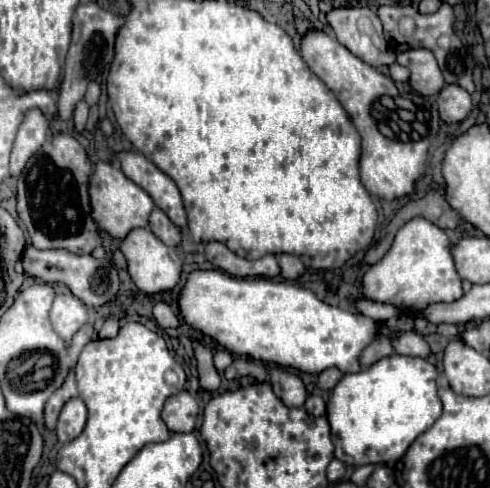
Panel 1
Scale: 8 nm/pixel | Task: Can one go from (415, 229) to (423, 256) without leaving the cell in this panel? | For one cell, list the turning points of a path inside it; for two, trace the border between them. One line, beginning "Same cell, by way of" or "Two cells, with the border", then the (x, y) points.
Same cell, by way of (436, 248)

